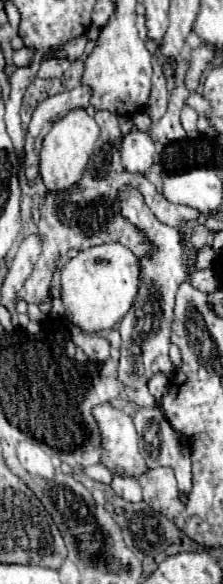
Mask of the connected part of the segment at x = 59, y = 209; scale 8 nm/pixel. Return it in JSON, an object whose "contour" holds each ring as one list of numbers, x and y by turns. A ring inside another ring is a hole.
{"contour":[[97,112,95,120,101,128,101,140,95,144,95,152,91,156,91,162,87,164,87,170,83,174,83,180,79,186,73,186,71,190,63,192,47,192,45,202,41,206,41,220,39,220,39,236,41,236,41,256,33,268,31,278,23,286,23,292,19,294,27,302,41,304,49,296,51,276,57,268,57,262,63,252,69,250,87,250,91,246,107,244,107,242,121,242,127,244,137,256,149,256,153,252,153,244,145,242,143,234,135,226,125,226,125,218,121,216,119,208,119,190,123,186,137,188,155,218,167,226,181,226,191,220,199,218,199,212,189,206,179,206,169,202,165,196,157,192,157,188,143,176,143,174,129,174,123,170,119,160,119,148,121,148,121,130,117,124,117,116,111,112]]}

